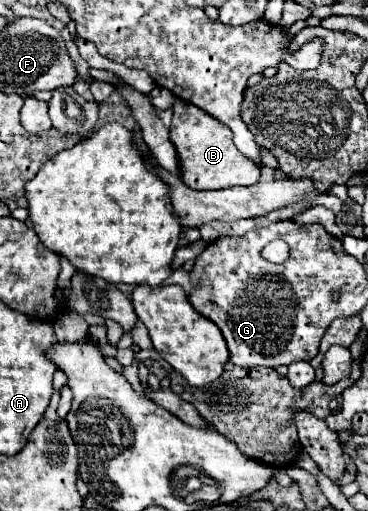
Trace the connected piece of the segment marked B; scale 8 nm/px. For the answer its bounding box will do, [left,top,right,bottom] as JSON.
[171,99,261,189]

